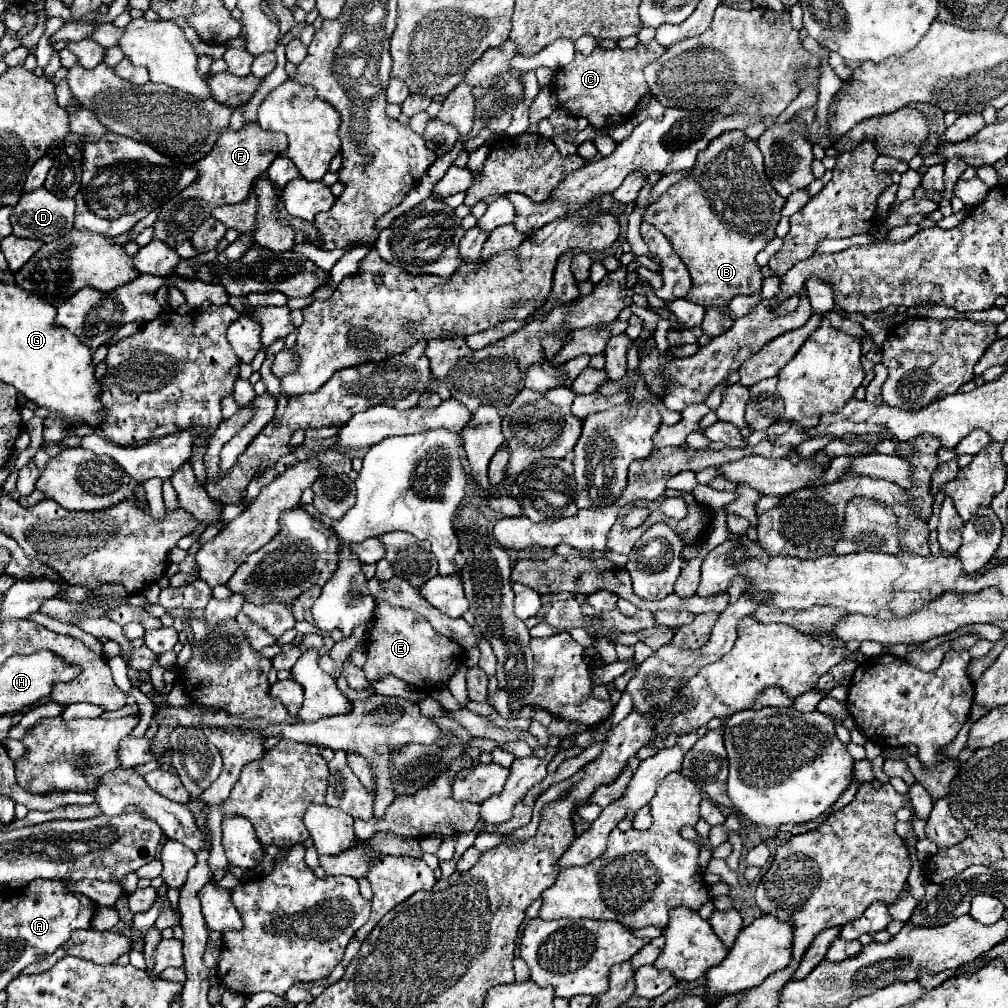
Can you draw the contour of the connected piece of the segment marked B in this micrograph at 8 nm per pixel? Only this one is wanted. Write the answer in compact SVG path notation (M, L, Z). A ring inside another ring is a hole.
M726 131L712 139L708 149L700 151L694 169L686 179L672 185L654 205L648 207L644 221L656 225L672 241L680 259L684 259L694 283L686 299L728 313L728 303L736 295L758 295L762 291L764 277L756 263L756 255L776 237L774 229L780 221L782 205L784 197L780 197L770 185L756 141L748 139L742 131Z

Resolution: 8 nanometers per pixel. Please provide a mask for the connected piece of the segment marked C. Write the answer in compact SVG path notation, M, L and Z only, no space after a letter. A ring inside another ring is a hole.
M650 41L648 45L638 43L634 49L628 51L620 47L596 47L588 57L576 53L574 61L556 73L554 93L558 97L560 107L566 109L572 117L586 117L594 127L612 127L628 121L634 115L638 101L648 91L642 69L654 63L664 51L666 47L656 41Z

